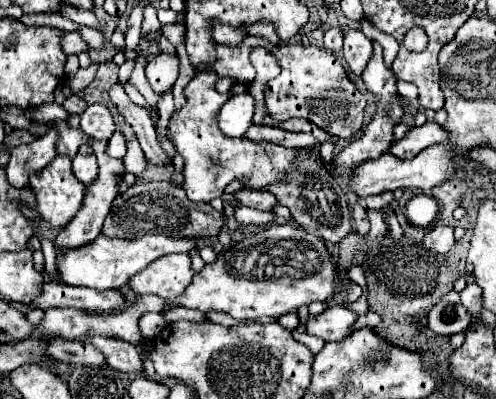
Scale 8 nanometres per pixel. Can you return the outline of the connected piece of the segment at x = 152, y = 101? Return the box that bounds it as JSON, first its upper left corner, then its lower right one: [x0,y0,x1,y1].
[126,52,160,105]

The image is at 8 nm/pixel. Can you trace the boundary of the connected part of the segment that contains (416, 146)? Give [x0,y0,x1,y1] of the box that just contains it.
[390,121,448,159]

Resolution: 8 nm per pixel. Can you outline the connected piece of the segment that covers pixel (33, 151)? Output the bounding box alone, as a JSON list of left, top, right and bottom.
[6,131,56,187]

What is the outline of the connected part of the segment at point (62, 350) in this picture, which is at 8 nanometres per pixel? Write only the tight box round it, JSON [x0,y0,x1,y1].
[46,339,104,365]

